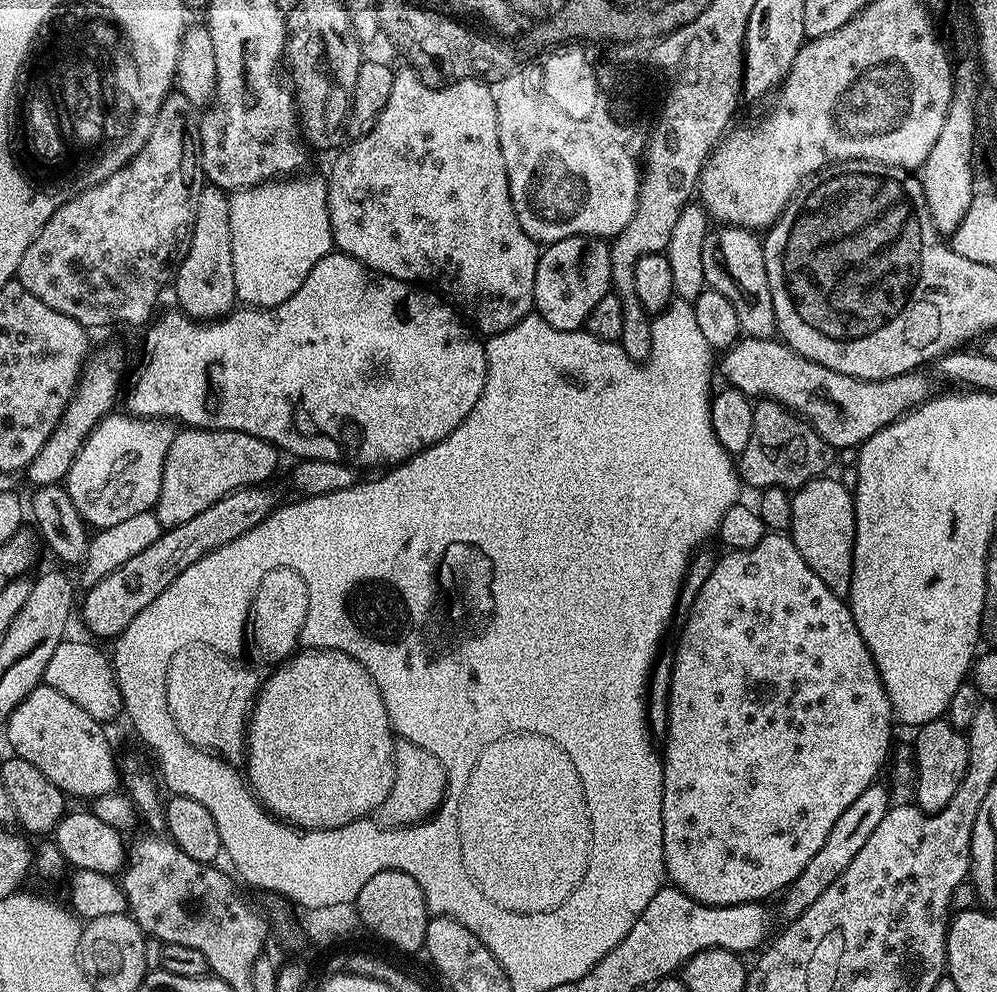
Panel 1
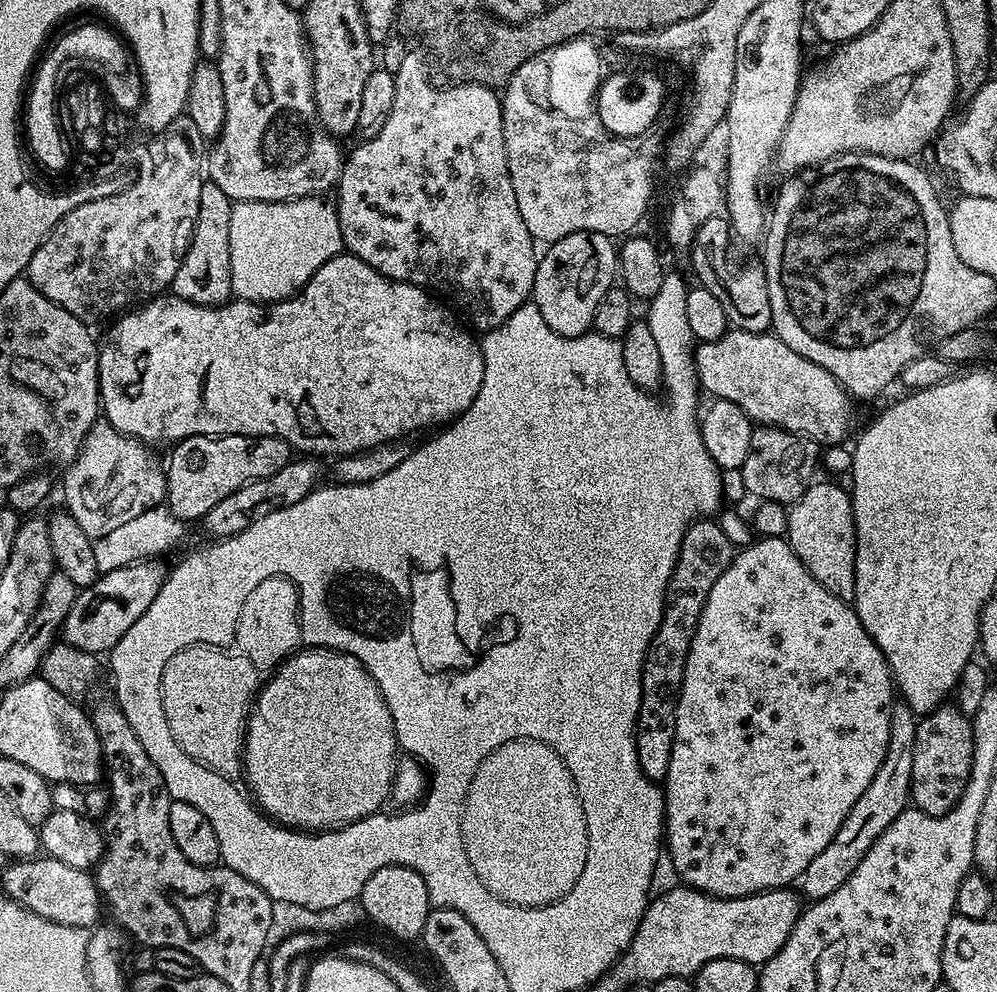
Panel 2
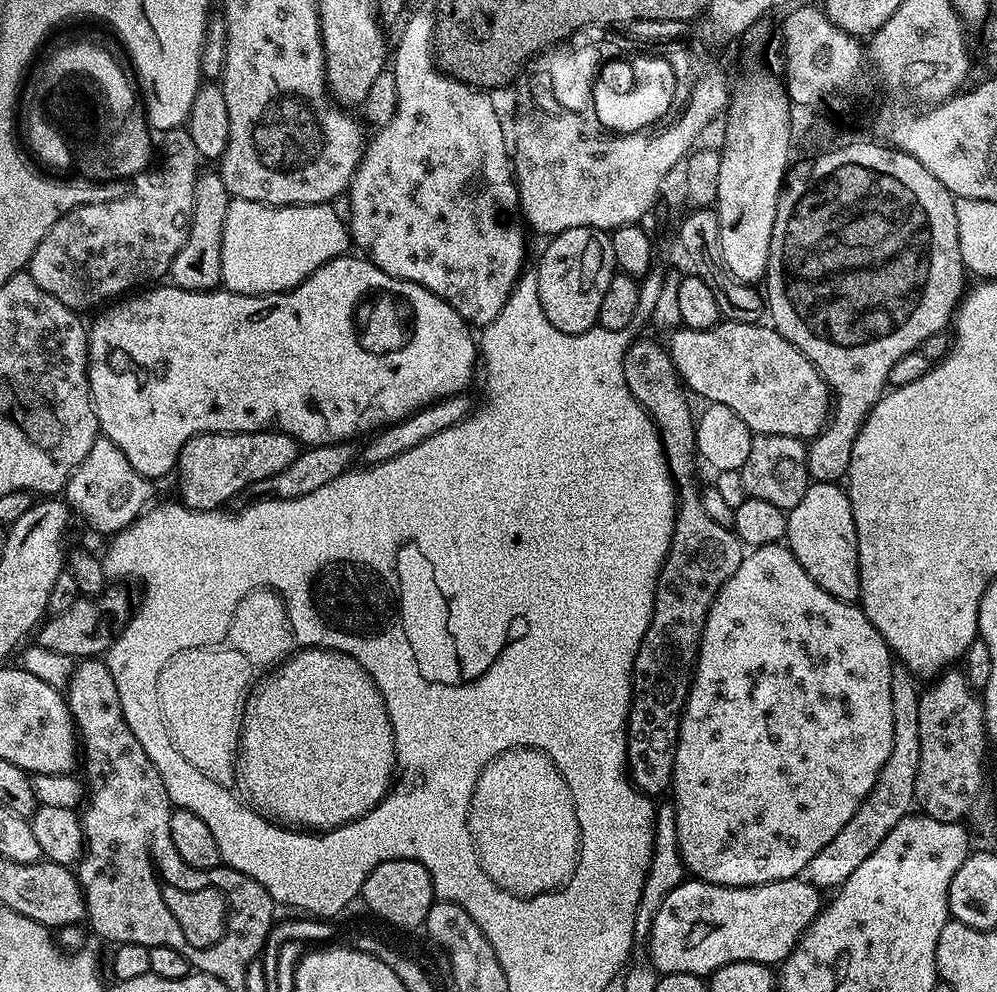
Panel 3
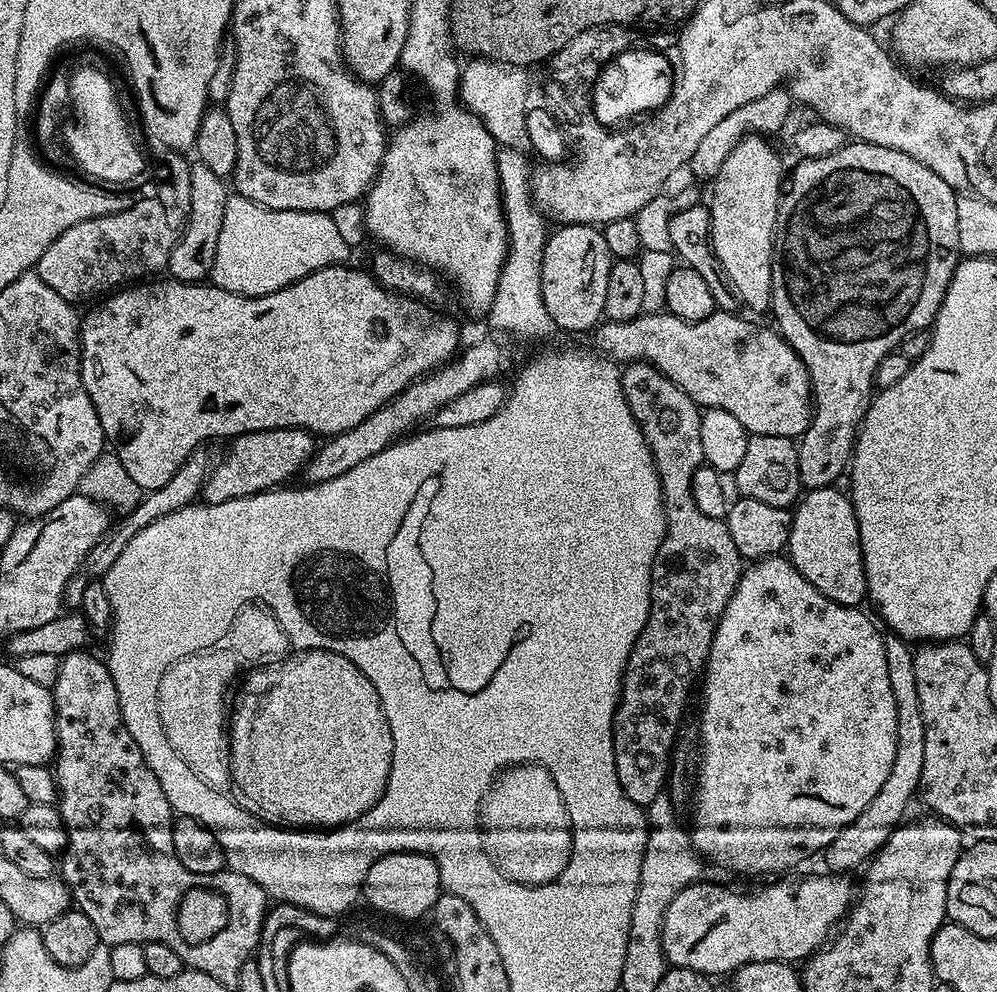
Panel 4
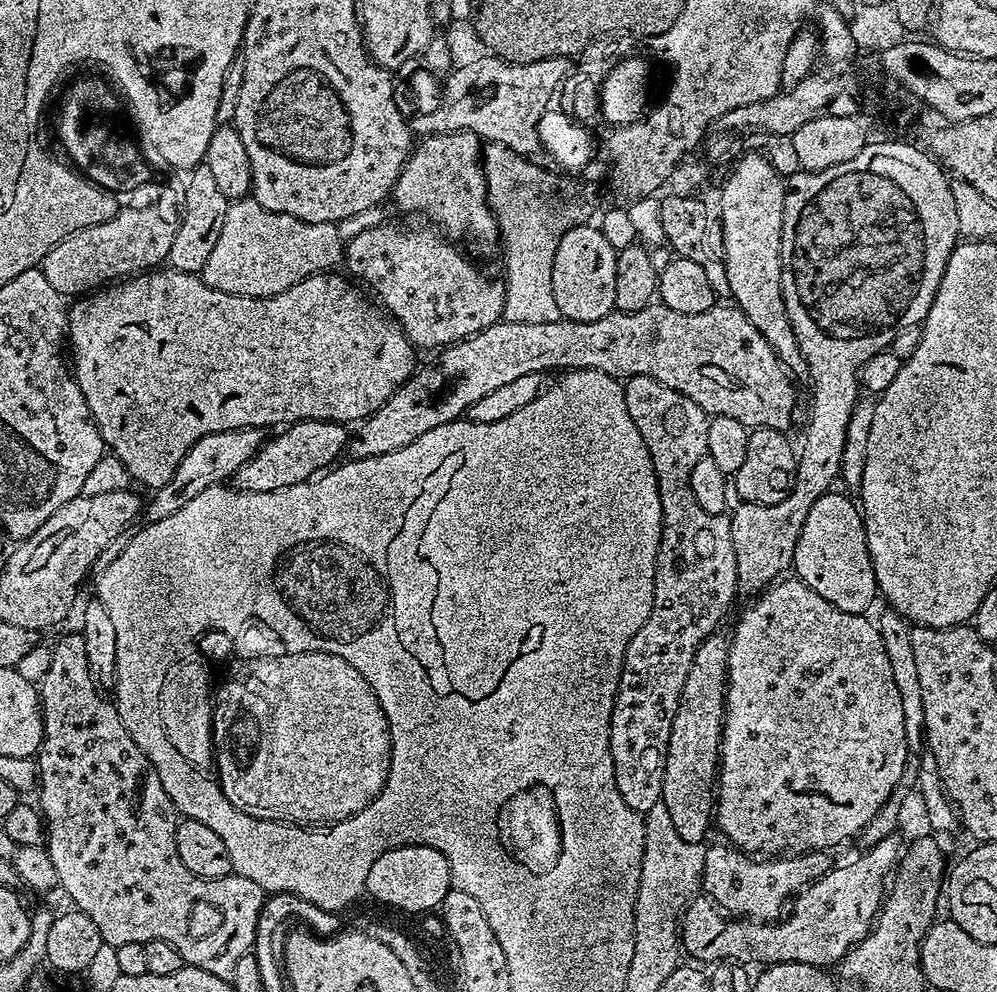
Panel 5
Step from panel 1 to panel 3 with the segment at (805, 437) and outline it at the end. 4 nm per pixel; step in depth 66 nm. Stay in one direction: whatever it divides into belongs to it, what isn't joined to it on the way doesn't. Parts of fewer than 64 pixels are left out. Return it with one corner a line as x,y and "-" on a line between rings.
753,435
750,455
738,473
740,484
753,500
760,500
772,510
787,510
802,502
810,483
808,450
799,436

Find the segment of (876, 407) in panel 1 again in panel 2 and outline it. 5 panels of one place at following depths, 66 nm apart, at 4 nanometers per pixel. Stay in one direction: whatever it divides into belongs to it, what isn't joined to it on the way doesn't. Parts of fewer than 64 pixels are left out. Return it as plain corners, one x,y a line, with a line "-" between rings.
729,330
724,333
722,338
718,338
717,340
705,340
697,343
694,348
694,359
696,362
696,376
700,380
701,389
703,389
705,393
709,392
709,397
717,400
729,400
738,406
742,406
742,410
746,410
748,417
757,425
784,428
787,432
797,433
801,437
807,438
820,446
839,445
841,441
843,441
840,439
852,428
853,397
848,395
848,391
846,391
829,372
822,370
822,366
818,366
814,362
802,358
802,354
794,354
794,350
790,350
790,346
786,346
786,342
782,342
775,334
769,334
768,332
741,332
739,330

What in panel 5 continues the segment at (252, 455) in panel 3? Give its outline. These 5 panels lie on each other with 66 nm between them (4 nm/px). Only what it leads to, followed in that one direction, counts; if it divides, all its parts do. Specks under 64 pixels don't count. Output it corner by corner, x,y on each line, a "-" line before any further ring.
299,420
283,429
281,436
265,439
256,456
238,468
230,484
238,492
273,492
304,484
331,469
348,447
349,429
329,420

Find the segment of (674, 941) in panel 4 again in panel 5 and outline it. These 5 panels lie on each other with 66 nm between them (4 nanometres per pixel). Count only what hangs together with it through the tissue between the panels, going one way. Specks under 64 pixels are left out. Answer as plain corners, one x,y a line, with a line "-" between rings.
893,834
882,838
873,848
861,851
857,860
849,864
829,867
823,876
809,884
803,892
791,901
790,911
775,922
753,922
748,918
725,918
720,909
708,898
692,898
682,913
682,948
696,960
716,960
712,962
748,962
757,960
760,966
769,964
813,964
824,968
832,964
839,965
840,960
859,942
867,932
872,930
880,905
886,895
886,881
893,875
894,869
902,855
902,843
899,835

